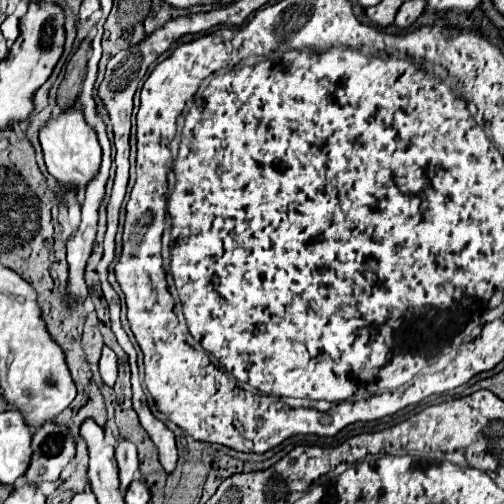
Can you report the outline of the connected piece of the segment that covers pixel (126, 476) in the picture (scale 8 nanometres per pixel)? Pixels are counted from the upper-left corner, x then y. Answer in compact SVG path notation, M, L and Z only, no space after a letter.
M119 442L117 450L115 450L115 458L119 464L119 480L121 480L121 492L129 488L129 484L135 478L135 472L139 468L139 460L137 460L137 450L131 442Z

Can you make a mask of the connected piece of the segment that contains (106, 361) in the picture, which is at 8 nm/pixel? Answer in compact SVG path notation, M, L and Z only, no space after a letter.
M103 346L103 354L101 354L101 360L99 360L99 372L101 372L101 380L107 386L115 384L115 378L117 378L117 356L115 356L115 352L109 346Z

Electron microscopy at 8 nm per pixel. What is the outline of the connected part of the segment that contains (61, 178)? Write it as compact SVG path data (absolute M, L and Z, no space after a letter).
M67 110L57 120L49 120L47 126L39 132L39 140L45 154L45 164L49 174L57 180L63 192L85 188L93 176L97 176L97 168L101 166L101 148L93 128L89 128L79 110Z

